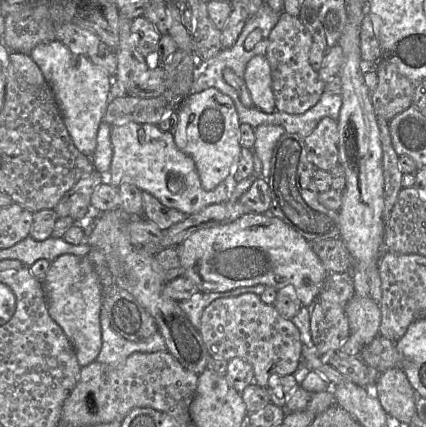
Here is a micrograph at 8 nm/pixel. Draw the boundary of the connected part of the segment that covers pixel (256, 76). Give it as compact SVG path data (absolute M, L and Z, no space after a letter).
M256 55L250 59L243 80L250 92L253 106L264 113L276 111L271 70L266 55Z

